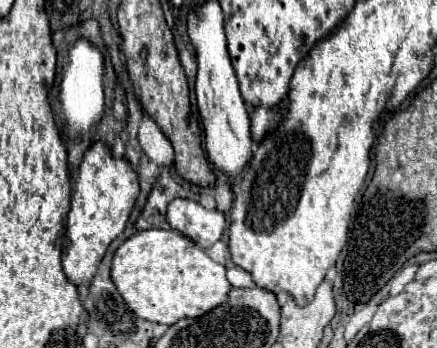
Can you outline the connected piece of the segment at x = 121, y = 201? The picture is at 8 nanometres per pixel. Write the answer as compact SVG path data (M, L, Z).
M94 143L80 167L74 181L74 197L68 213L66 235L62 241L62 269L68 281L76 287L86 285L96 275L104 251L116 239L130 217L134 201L138 197L138 179L126 159L112 159L110 149L102 143Z

